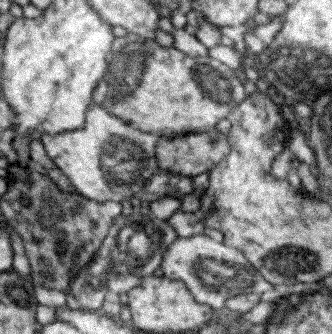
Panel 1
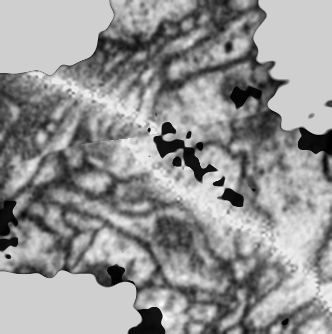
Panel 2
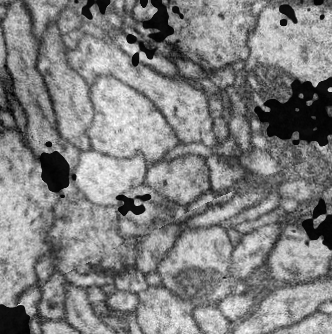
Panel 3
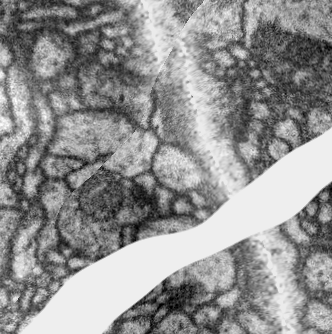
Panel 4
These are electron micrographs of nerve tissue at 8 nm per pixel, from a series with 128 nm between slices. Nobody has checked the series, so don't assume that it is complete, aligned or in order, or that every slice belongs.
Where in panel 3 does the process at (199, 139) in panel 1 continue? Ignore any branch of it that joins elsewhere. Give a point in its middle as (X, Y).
(181, 181)

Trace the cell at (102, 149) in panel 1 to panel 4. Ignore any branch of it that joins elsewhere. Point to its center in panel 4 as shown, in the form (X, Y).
(130, 152)

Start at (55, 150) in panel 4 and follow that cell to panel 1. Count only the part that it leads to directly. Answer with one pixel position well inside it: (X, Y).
(175, 93)

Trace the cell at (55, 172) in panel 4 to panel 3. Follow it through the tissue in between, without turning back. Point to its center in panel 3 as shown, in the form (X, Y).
(69, 91)

